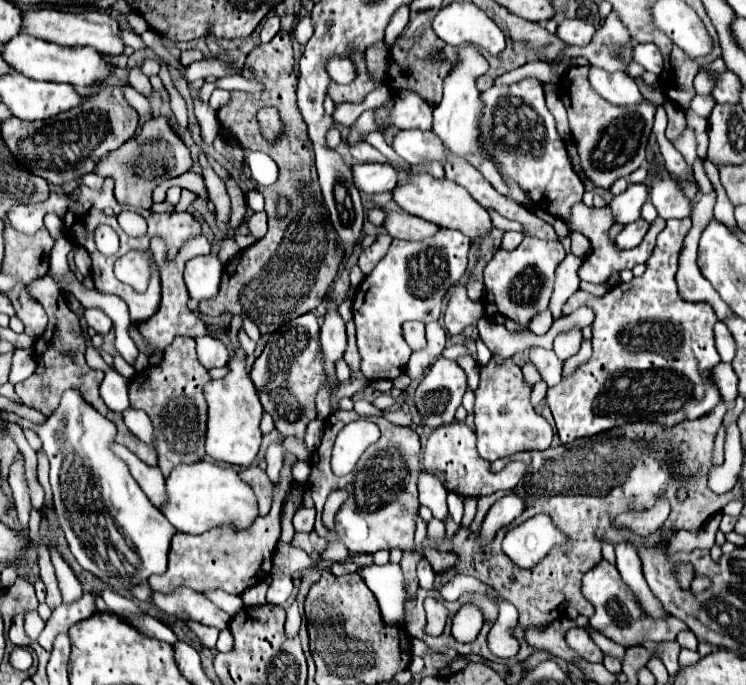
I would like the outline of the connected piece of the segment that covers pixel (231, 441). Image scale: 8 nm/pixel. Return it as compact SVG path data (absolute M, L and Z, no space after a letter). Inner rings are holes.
M235 315L233 323L231 323L231 341L237 345L237 349L229 361L231 373L219 381L209 381L205 385L205 399L209 403L205 451L213 461L249 467L255 461L259 445L261 445L259 421L263 415L263 407L261 407L257 391L249 379L249 373L245 371L245 353L237 341L237 331L241 325L243 325L243 319L239 319L239 315Z

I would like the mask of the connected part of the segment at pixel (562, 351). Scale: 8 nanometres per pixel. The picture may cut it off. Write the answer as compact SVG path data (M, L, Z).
M573 329L573 331L569 331L569 333L559 335L559 337L555 339L555 353L557 353L557 357L559 357L561 361L573 357L573 355L579 351L579 347L581 347L581 339L583 339L583 337L581 337L581 331L579 331L579 329Z

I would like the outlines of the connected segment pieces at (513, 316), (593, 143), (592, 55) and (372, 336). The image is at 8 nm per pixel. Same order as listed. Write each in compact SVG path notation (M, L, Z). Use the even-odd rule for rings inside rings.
M525 237L515 251L499 249L485 267L485 315L493 321L501 321L511 333L527 333L535 315L543 313L549 305L555 269L565 259L561 241L541 241Z
M571 67L565 73L569 83L569 125L579 147L579 157L585 175L593 185L609 189L619 177L629 177L645 161L645 147L653 129L655 107L641 103L635 107L615 107L603 101L589 85L589 67Z
M615 11L607 15L601 27L595 31L595 37L585 47L569 47L561 53L557 60L569 55L585 57L593 67L601 67L609 73L625 71L627 65L633 61L633 37L629 35L627 27L621 23Z
M441 229L435 237L423 241L391 243L387 255L365 277L353 297L361 371L369 381L395 379L403 373L411 357L411 349L401 337L401 325L413 319L423 323L439 319L445 293L465 275L467 253L469 239L461 231L451 229Z

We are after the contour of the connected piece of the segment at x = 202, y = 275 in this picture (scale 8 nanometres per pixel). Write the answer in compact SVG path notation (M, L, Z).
M215 253L205 257L195 257L185 265L185 287L191 299L207 301L213 299L219 291L221 263Z

